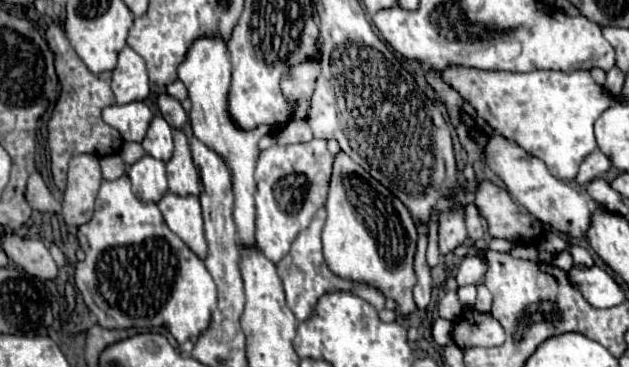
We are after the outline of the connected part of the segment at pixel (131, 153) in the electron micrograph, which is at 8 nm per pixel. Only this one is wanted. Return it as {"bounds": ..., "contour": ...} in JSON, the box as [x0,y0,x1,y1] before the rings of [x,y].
{"bounds":[119,142,145,164],"contour":[[[123,142],[121,150],[119,150],[119,156],[121,156],[121,160],[125,164],[137,162],[143,154],[145,154],[145,150],[143,150],[143,146],[139,142]]]}

